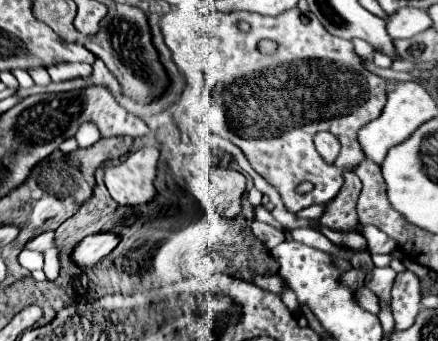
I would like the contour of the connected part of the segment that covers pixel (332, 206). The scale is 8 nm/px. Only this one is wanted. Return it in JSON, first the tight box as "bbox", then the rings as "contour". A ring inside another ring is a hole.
{"bbox":[319,172,361,232],"contour":[[[347,172],[343,188],[327,204],[327,210],[325,210],[325,214],[323,214],[323,218],[319,222],[323,226],[331,228],[331,230],[349,232],[351,226],[355,226],[355,222],[357,222],[355,204],[357,204],[357,198],[359,198],[359,190],[361,190],[359,178],[353,172]]]}

